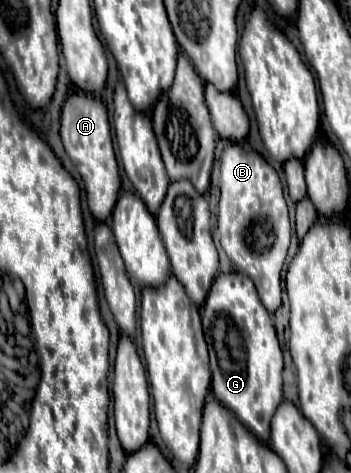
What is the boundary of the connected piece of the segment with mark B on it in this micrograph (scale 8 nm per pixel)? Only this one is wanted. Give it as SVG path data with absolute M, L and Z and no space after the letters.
M231 143L221 155L219 187L217 233L221 247L233 261L235 269L251 277L263 305L273 313L282 303L281 273L292 236L281 181L275 169L259 153Z

